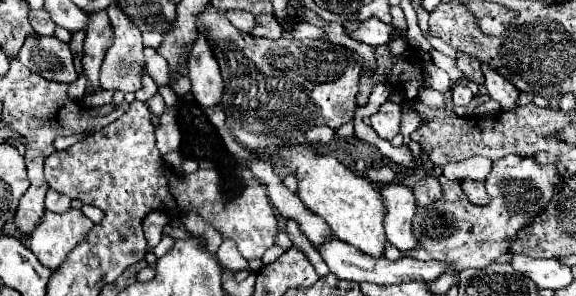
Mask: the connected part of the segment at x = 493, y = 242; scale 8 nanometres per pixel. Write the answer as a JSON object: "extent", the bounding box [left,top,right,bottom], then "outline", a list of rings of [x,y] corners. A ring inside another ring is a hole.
{"extent":[409,155,559,275],"outline":[[[519,155],[497,159],[493,161],[493,169],[485,179],[491,203],[477,207],[469,203],[459,181],[449,181],[441,175],[441,199],[437,199],[433,207],[417,207],[417,215],[413,219],[413,235],[417,235],[417,247],[409,251],[409,257],[449,263],[453,267],[453,275],[465,269],[481,269],[491,265],[497,257],[507,253],[509,237],[531,225],[533,217],[545,209],[553,197],[557,179],[559,177],[555,165],[541,165],[529,157]]]}

